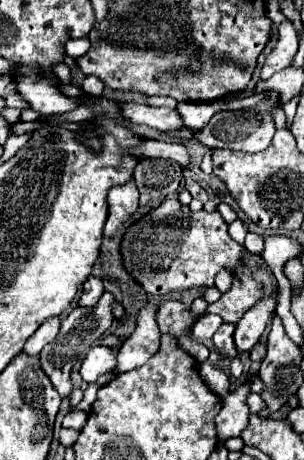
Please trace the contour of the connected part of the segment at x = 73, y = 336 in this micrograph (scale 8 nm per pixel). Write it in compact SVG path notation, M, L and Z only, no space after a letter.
M104 293L96 307L92 307L92 309L80 309L80 307L76 307L66 319L62 319L58 337L42 349L42 353L40 353L42 371L50 377L54 389L56 389L62 397L70 399L70 393L72 393L70 371L72 371L74 363L76 363L80 357L84 357L84 355L88 353L88 349L92 347L92 343L96 343L96 341L102 337L102 333L112 325L114 317L112 317L112 307L110 307L110 305L112 305L114 301L116 301L116 299L112 297L112 293Z

